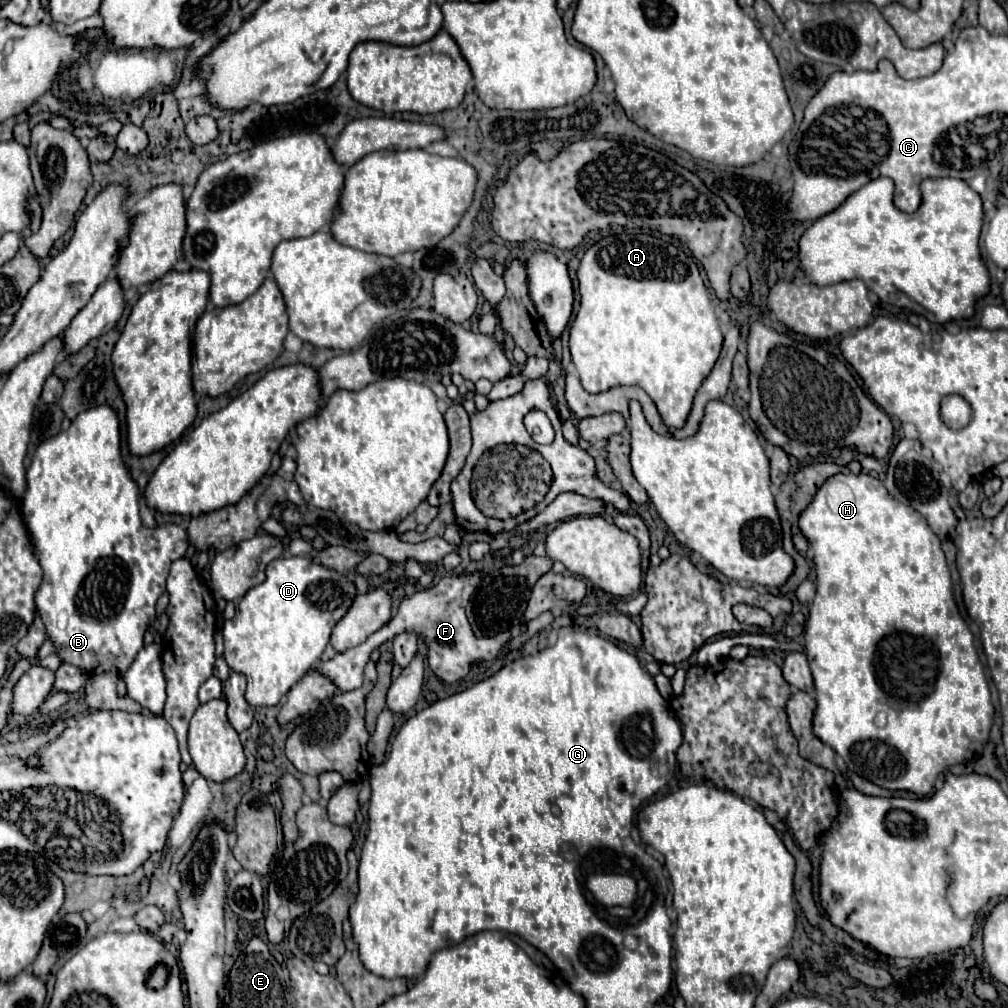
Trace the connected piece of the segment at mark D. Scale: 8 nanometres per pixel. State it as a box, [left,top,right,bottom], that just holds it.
[224,556,356,706]

